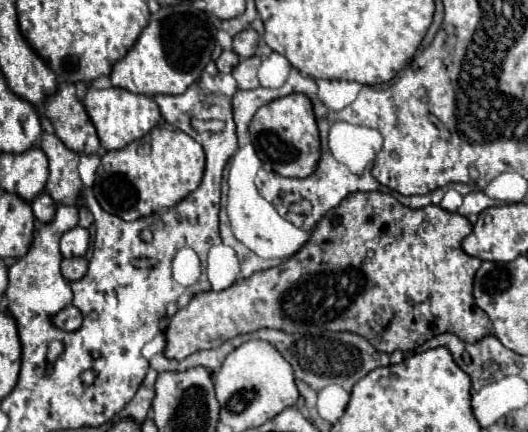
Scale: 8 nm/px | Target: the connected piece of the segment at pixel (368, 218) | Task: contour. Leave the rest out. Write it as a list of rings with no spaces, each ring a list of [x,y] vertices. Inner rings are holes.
[[[352,193],[314,225],[306,245],[284,263],[240,279],[230,289],[198,293],[184,307],[178,307],[178,311],[166,319],[168,343],[164,355],[170,359],[186,359],[200,349],[214,349],[236,335],[254,333],[258,329],[278,329],[292,335],[350,331],[366,337],[370,345],[384,353],[412,351],[440,333],[454,333],[466,343],[480,341],[490,333],[492,323],[488,315],[474,305],[474,297],[470,299],[474,273],[482,263],[466,255],[460,247],[470,231],[472,225],[466,217],[438,205],[408,209],[390,193]]]

